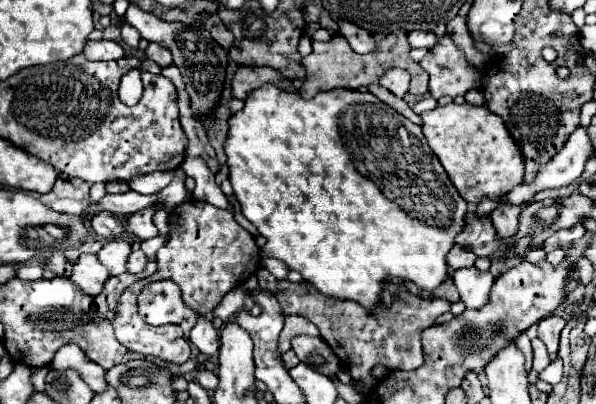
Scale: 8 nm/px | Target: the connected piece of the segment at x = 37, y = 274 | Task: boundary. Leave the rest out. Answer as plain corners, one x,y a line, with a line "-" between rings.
19,267
19,269
17,269
17,277
19,277
19,279
29,279
29,281
41,279
41,277
43,277
43,267
39,267
39,269
33,269
33,267

